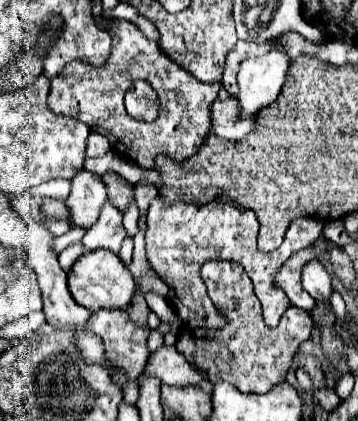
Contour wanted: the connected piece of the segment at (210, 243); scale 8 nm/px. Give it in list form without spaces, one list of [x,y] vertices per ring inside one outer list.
[[[159,196],[151,202],[147,214],[147,258],[153,270],[161,276],[161,280],[169,286],[167,302],[175,308],[181,322],[189,328],[207,326],[221,328],[225,322],[217,314],[213,302],[207,296],[205,284],[201,280],[201,266],[207,260],[233,260],[243,266],[255,286],[255,294],[263,306],[263,318],[269,328],[275,328],[283,316],[283,312],[291,306],[285,292],[275,284],[277,270],[291,258],[295,252],[309,248],[323,234],[323,222],[313,218],[297,218],[289,226],[283,244],[273,252],[257,250],[257,232],[259,222],[253,210],[237,208],[235,204],[227,204],[221,200],[209,202],[209,206],[197,206],[191,202],[163,202]]]

